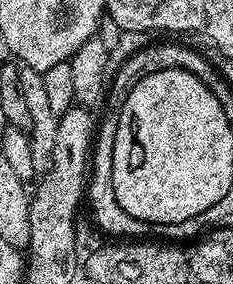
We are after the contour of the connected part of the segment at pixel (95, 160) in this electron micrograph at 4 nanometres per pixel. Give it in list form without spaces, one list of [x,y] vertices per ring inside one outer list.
[[[169,41],[168,43],[153,43],[150,47],[141,47],[134,55],[129,55],[121,63],[121,68],[114,70],[111,75],[111,82],[107,87],[107,107],[111,111],[105,116],[100,116],[97,133],[93,140],[93,150],[91,152],[91,170],[87,175],[87,211],[93,214],[93,219],[97,222],[97,227],[101,231],[106,231],[109,237],[145,237],[151,231],[150,224],[139,221],[127,213],[115,201],[115,189],[113,188],[113,150],[115,149],[115,129],[119,129],[119,111],[123,101],[127,101],[127,93],[143,77],[147,77],[156,71],[165,69],[165,63],[181,63],[181,51],[177,51],[180,42]]]

